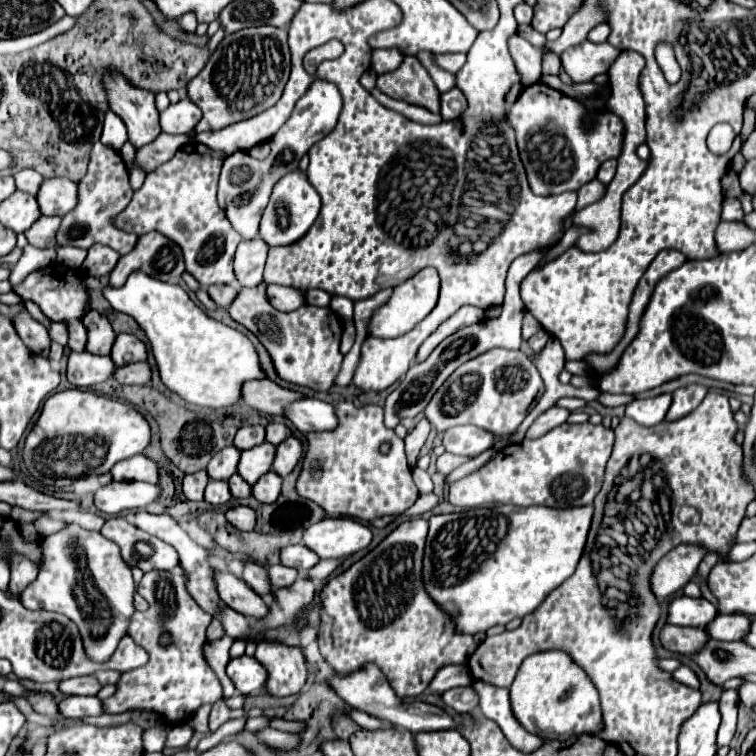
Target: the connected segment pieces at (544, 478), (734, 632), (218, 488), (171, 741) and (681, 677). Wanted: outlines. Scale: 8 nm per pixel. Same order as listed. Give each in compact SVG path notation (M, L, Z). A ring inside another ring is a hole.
M562 424L536 440L508 444L480 470L450 486L448 502L464 508L482 504L542 504L550 508L572 508L592 504L604 482L604 468L614 448L614 432L602 424Z
M718 614L706 624L706 634L714 640L740 640L750 628L750 618L744 614Z
M224 480L216 482L208 482L206 490L204 490L204 500L208 504L214 504L214 506L220 506L220 504L226 504L230 500L230 490L228 490L228 484Z
M188 724L172 726L170 732L168 732L168 736L166 736L164 748L184 748L190 742L192 734L194 734L194 730Z
M680 666L680 668L674 670L672 674L674 674L674 678L676 678L678 682L682 682L682 684L686 684L686 686L690 686L690 688L698 688L698 686L700 686L696 674L694 674L688 666Z

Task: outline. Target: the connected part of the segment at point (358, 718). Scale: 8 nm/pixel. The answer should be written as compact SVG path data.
M352 710L348 713L351 719L359 726L372 731L372 716L359 710Z

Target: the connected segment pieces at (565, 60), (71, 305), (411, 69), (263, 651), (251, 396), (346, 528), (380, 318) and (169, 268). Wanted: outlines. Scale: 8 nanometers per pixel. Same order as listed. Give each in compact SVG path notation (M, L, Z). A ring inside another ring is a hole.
M586 40L582 44L570 46L560 58L572 82L578 82L578 80L592 80L594 76L608 72L618 54L620 50L610 46L608 42L592 44Z
M50 264L46 268L38 268L32 274L28 274L28 278L24 282L20 282L18 286L12 288L22 302L32 300L34 304L38 304L38 308L42 310L42 314L46 318L50 318L52 322L66 322L68 324L68 346L74 352L82 352L86 346L86 328L82 324L82 320L78 318L76 312L88 312L88 292L82 280L80 270L62 266L62 264Z
M406 56L402 68L380 74L376 86L396 100L422 106L430 112L440 112L440 92L426 68L414 56Z
M260 642L254 658L266 668L266 694L284 698L302 690L308 678L308 668L298 648L288 648L284 644L274 642Z
M268 378L250 380L242 384L242 402L258 410L260 414L270 414L270 416L284 414L284 406L298 398L302 398L300 392L280 388L276 382Z
M340 518L340 520L320 520L306 528L302 544L318 554L320 560L326 558L344 558L372 542L372 532L358 520Z
M424 268L420 270L414 278L398 284L388 298L386 304L382 304L378 310L374 310L370 322L368 322L368 334L378 336L378 338L396 338L406 332L410 332L418 322L422 322L436 306L438 302L438 292L440 292L440 278L434 268Z
M148 232L140 236L134 250L120 256L116 268L110 274L110 286L120 288L126 278L140 268L148 276L168 284L178 284L186 270L180 246L160 232Z

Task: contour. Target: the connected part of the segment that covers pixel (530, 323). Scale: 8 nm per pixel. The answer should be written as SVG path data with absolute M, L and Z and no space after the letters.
M526 312L524 314L524 326L522 326L522 338L524 340L530 340L530 336L534 336L538 330L540 330L538 320L530 312Z

